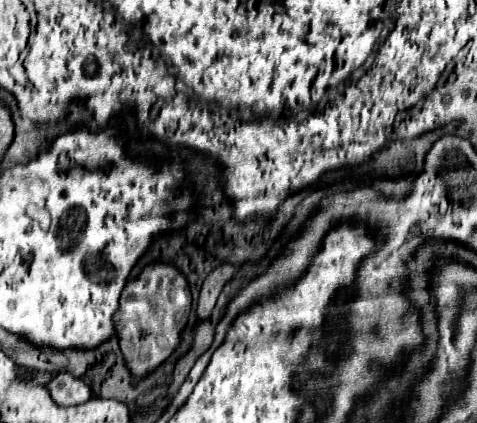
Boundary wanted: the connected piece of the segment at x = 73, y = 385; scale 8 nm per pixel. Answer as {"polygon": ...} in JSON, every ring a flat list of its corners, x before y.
{"polygon":[[59,373,59,375,50,383,50,395,54,401,62,405,78,405,85,403,92,397,90,385,71,373]]}

